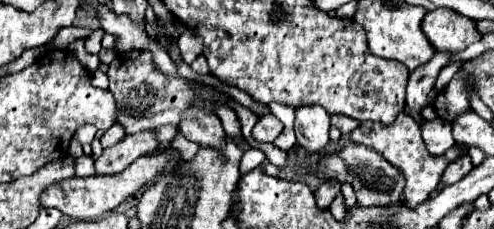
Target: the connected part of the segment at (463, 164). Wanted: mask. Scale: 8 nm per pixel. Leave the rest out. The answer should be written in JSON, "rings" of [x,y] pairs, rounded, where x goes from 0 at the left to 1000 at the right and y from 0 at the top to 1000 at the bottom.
{"rings":[[[939,677],[939,686],[923,694],[923,703],[919,703],[919,712],[911,712],[911,721],[903,729],[903,747],[895,755],[891,808],[895,808],[895,817],[907,817],[907,808],[927,799],[943,755],[951,755],[951,738],[955,738],[955,703],[951,703],[951,686],[947,686],[947,677]]]}

